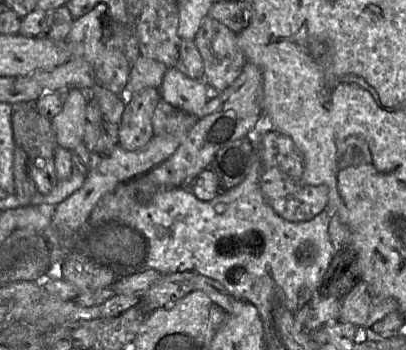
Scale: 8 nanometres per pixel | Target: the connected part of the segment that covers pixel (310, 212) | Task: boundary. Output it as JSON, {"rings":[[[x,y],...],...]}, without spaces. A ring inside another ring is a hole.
{"rings":[[[277,131],[265,132],[260,138],[256,151],[262,164],[261,193],[280,217],[290,222],[304,222],[311,220],[326,208],[328,187],[311,186],[304,182],[303,154],[290,137]]]}

